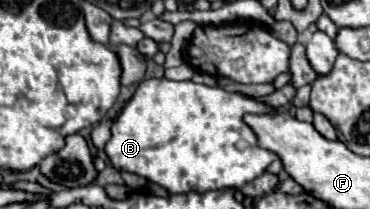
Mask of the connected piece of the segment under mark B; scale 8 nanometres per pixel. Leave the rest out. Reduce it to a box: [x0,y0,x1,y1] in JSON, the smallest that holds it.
[104,79,278,193]

